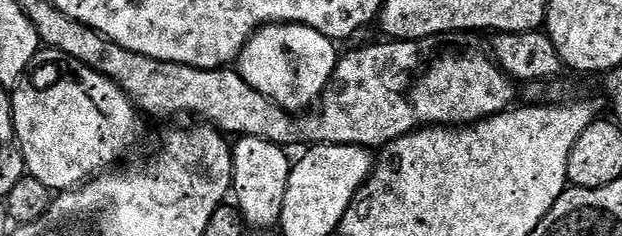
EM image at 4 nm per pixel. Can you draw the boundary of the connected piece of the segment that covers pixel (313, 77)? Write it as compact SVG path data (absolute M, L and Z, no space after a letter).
M268 23L256 29L245 42L238 56L238 72L254 91L266 95L275 105L300 111L311 106L328 86L328 80L336 70L336 49L329 37L309 25Z

